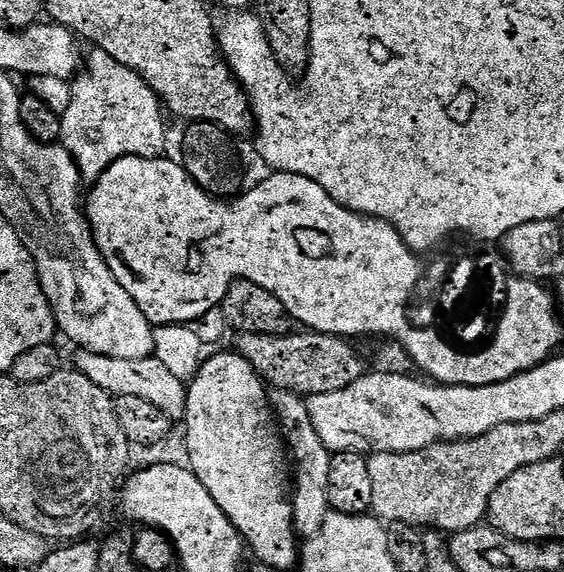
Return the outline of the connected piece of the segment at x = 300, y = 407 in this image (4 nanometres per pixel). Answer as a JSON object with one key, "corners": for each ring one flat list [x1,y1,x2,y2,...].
{"corners":[[273,389,270,405,290,455,291,465,294,467,294,489,291,491,290,501,292,514,296,518,296,532,301,539,311,539,322,528,323,521,330,511,328,485,332,454,326,448,326,444,322,444,322,436,314,432,314,420,310,420,308,403,301,395,292,394,289,390]]}

